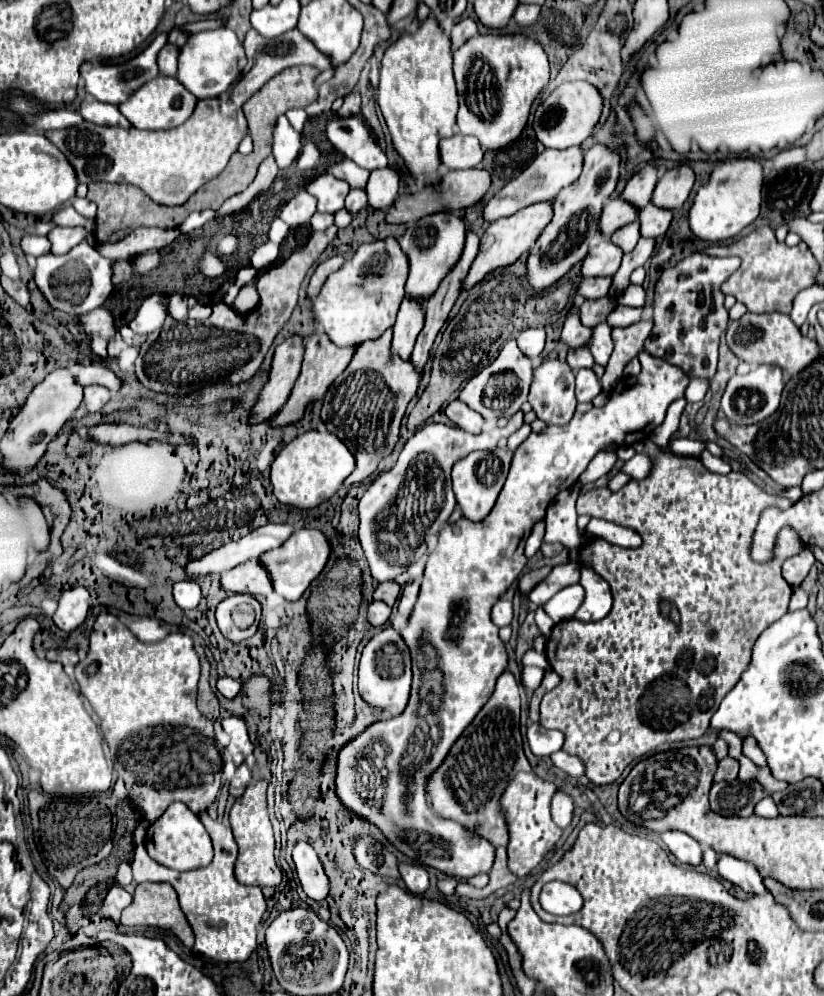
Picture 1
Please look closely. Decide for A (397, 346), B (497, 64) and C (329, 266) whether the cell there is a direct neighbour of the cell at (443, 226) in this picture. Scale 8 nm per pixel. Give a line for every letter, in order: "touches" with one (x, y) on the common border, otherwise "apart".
A: touches (412, 301)
B: apart
C: apart

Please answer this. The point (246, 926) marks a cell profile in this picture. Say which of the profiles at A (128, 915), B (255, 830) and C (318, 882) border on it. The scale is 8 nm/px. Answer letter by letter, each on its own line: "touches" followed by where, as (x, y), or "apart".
A: touches (178, 904)
B: touches (235, 862)
C: apart

